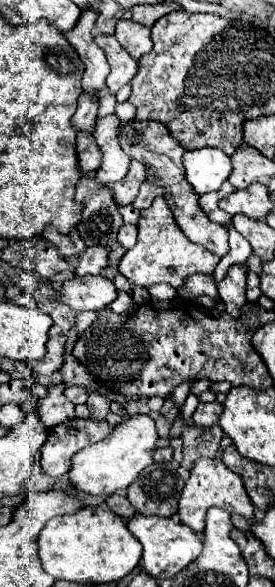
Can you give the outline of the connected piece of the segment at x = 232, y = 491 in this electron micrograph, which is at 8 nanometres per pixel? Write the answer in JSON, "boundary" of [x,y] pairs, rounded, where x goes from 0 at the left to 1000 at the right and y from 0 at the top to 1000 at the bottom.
{"boundary":[[[727,780],[698,804],[691,804],[691,814],[662,835],[662,845],[655,845],[655,859],[647,859],[647,882],[691,896],[713,910],[735,910],[742,906],[742,882],[749,882],[749,872],[756,865],[771,862],[793,862],[793,865],[815,865],[829,869],[836,876],[873,876],[887,879],[895,886],[916,886],[924,882],[924,862],[887,835],[887,825],[880,825],[880,814],[865,807],[851,807],[836,797],[815,794],[807,784],[785,784],[785,780]]]}

